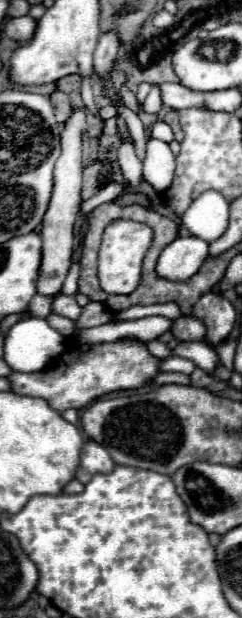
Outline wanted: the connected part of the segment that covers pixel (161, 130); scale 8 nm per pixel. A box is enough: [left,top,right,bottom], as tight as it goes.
[152,121,174,143]

